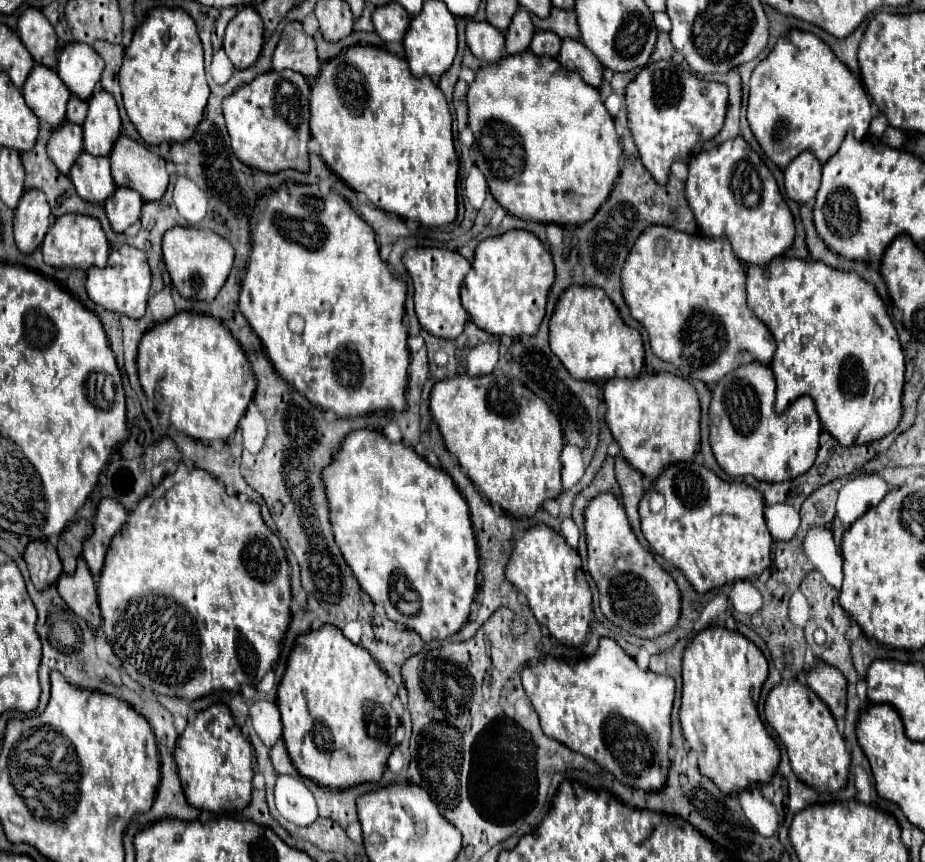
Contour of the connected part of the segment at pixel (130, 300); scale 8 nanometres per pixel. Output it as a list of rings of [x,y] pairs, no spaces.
[[[120,245],[118,249],[112,249],[106,267],[88,269],[86,291],[88,291],[88,297],[96,305],[100,305],[100,307],[104,307],[104,309],[108,309],[112,313],[126,315],[130,319],[142,319],[144,313],[146,313],[146,301],[148,301],[150,283],[152,283],[152,275],[150,275],[146,255],[140,253],[140,249],[136,249],[136,247]]]

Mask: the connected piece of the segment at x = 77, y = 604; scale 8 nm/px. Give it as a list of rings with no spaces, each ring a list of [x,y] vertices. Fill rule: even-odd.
[[[82,557],[78,559],[76,573],[74,575],[62,573],[56,587],[60,597],[66,601],[66,605],[76,615],[80,615],[92,631],[98,631],[98,627],[102,625],[102,617],[98,609],[98,593],[96,593],[94,577]]]

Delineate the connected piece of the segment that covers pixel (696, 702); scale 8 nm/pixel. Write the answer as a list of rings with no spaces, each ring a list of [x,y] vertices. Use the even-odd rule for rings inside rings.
[[[712,625],[694,635],[688,643],[684,651],[682,675],[684,691],[680,707],[680,725],[688,747],[698,755],[700,773],[704,773],[704,777],[708,777],[722,793],[728,795],[736,795],[748,789],[750,785],[764,785],[764,781],[772,781],[772,773],[776,773],[776,765],[780,763],[780,749],[776,741],[768,735],[758,715],[760,691],[768,677],[768,663],[762,651],[740,633]]]

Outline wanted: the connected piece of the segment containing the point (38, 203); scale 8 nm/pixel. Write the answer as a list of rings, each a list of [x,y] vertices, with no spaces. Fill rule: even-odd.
[[[30,189],[22,195],[14,211],[14,239],[22,253],[32,253],[40,247],[50,227],[50,205],[44,193]]]

